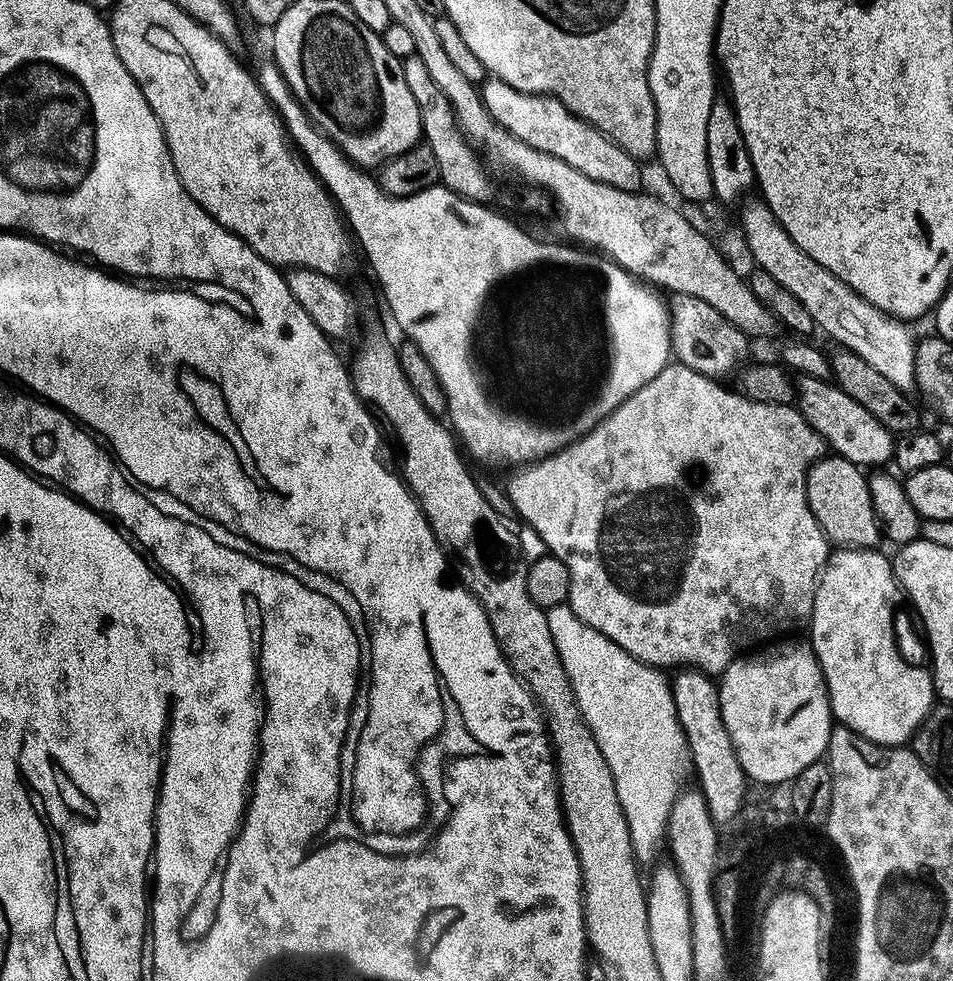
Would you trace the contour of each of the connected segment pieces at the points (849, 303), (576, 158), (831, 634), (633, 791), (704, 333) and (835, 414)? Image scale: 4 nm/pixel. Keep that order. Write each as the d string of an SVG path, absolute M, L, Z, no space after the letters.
M763 199L752 200L744 208L744 226L742 233L749 244L750 254L755 260L755 267L770 274L775 282L798 300L806 308L813 325L821 328L828 336L837 340L841 349L858 354L882 378L890 378L894 386L904 394L913 391L914 358L916 350L914 340L908 337L903 323L894 316L888 316L878 310L869 300L862 298L846 282L826 270L810 254L803 252L786 234L786 230L776 220L776 215Z
M495 78L484 80L479 95L484 108L496 124L514 138L533 147L536 153L550 154L574 166L574 170L586 174L586 178L594 178L618 190L635 192L641 187L639 168L641 165L638 160L600 133L593 124L588 124L575 116L560 100L552 96L536 96L532 92L523 92Z
M837 547L820 573L810 621L810 647L824 675L828 704L843 727L854 730L875 744L904 746L911 741L934 707L937 699L932 673L920 664L911 664L896 645L896 624L892 621L892 596L898 592L891 559L871 548Z
M566 602L548 608L545 620L571 682L579 712L594 734L595 742L610 767L618 800L626 814L632 855L641 867L646 866L655 860L658 848L662 846L671 806L682 790L682 780L690 772L687 740L676 714L671 681L661 673L663 671L659 667L641 662L600 631L582 623Z
M678 292L671 299L667 301L671 355L679 363L703 376L724 378L720 376L726 375L727 372L735 373L738 365L745 359L743 356L748 352L749 337L726 318L722 318L722 314L718 314L718 310L710 306L710 302L702 302L702 298Z
M797 375L794 380L794 400L806 422L816 433L824 439L825 445L835 455L857 466L864 464L884 464L892 460L892 446L894 433L870 410L858 406L850 394L840 389L839 384L820 380L817 377Z

